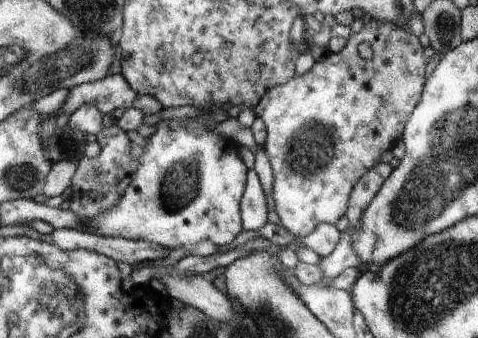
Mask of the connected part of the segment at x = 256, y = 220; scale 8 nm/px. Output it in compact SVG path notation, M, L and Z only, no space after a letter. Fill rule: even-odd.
M248 171L247 188L242 198L242 223L244 230L260 230L268 221L267 196L260 185L256 171Z

